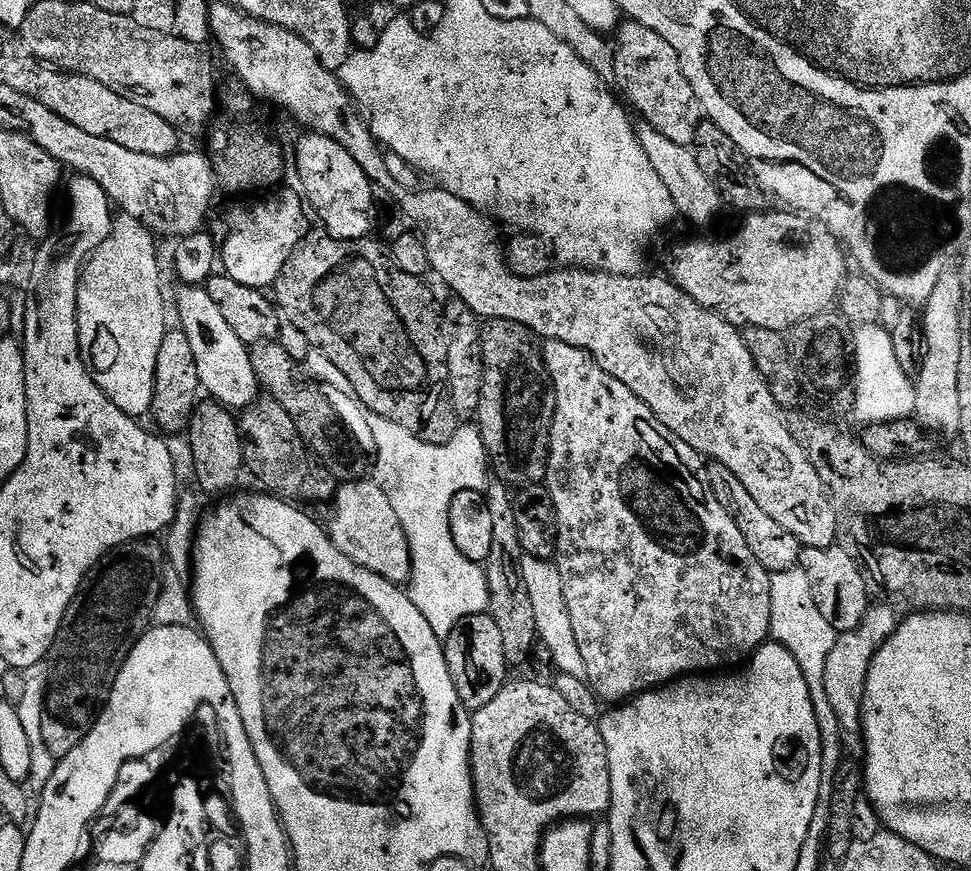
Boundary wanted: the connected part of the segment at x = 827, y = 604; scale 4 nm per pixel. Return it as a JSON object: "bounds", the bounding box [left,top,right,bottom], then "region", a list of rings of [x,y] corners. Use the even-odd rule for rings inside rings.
{"bounds":[798,546,870,634],"region":[[[837,546],[831,548],[801,547],[798,566],[810,581],[810,594],[814,594],[814,606],[818,606],[818,614],[822,614],[826,622],[830,622],[830,626],[837,634],[853,632],[860,625],[870,607],[869,581],[855,555],[848,548]]]}

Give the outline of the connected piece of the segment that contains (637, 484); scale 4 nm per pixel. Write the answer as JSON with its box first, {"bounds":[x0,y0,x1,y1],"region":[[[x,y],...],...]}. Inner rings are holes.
{"bounds":[542,340,772,702],"region":[[[544,340],[542,351],[548,377],[552,379],[552,387],[556,390],[556,413],[552,419],[546,477],[546,487],[556,511],[558,526],[554,563],[561,574],[562,591],[565,594],[570,623],[574,626],[578,652],[582,654],[582,662],[585,663],[583,675],[591,684],[593,692],[604,702],[627,702],[634,696],[640,696],[654,688],[662,688],[677,678],[689,674],[716,674],[721,670],[735,669],[751,660],[752,655],[769,639],[772,631],[772,577],[764,569],[762,562],[758,562],[758,558],[750,554],[750,546],[746,546],[742,530],[734,526],[734,518],[730,518],[730,514],[726,514],[726,510],[722,510],[722,506],[714,498],[708,481],[705,457],[686,446],[686,442],[682,442],[682,438],[678,438],[678,434],[674,434],[670,426],[662,426],[650,406],[646,406],[646,402],[639,400],[627,386],[618,382],[618,378],[606,374],[606,370],[596,364],[589,352],[557,340]]]}

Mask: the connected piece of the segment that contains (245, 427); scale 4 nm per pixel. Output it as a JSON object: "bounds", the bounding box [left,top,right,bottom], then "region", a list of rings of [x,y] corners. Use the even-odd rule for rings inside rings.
{"bounds":[239,399,338,502],"region":[[[257,399],[239,413],[240,441],[244,443],[245,469],[261,484],[265,493],[283,497],[289,502],[324,500],[335,497],[338,481],[309,452],[298,434],[298,426],[276,399]]]}

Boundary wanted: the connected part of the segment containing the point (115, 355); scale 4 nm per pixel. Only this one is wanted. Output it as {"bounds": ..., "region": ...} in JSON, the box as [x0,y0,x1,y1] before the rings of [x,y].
{"bounds":[76,236,166,418],"region":[[[120,236],[103,240],[92,249],[80,274],[80,285],[76,295],[76,317],[78,318],[78,338],[80,356],[92,381],[104,391],[106,398],[133,418],[147,417],[152,411],[156,367],[158,366],[158,346],[166,331],[164,325],[164,292],[160,289],[160,264],[156,256],[144,244]]]}

